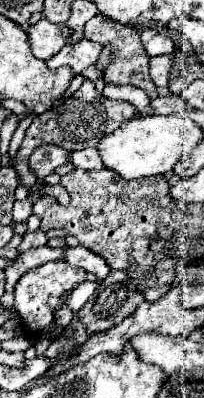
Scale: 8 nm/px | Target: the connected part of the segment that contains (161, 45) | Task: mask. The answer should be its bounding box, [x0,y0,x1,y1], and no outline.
[140,30,174,56]

